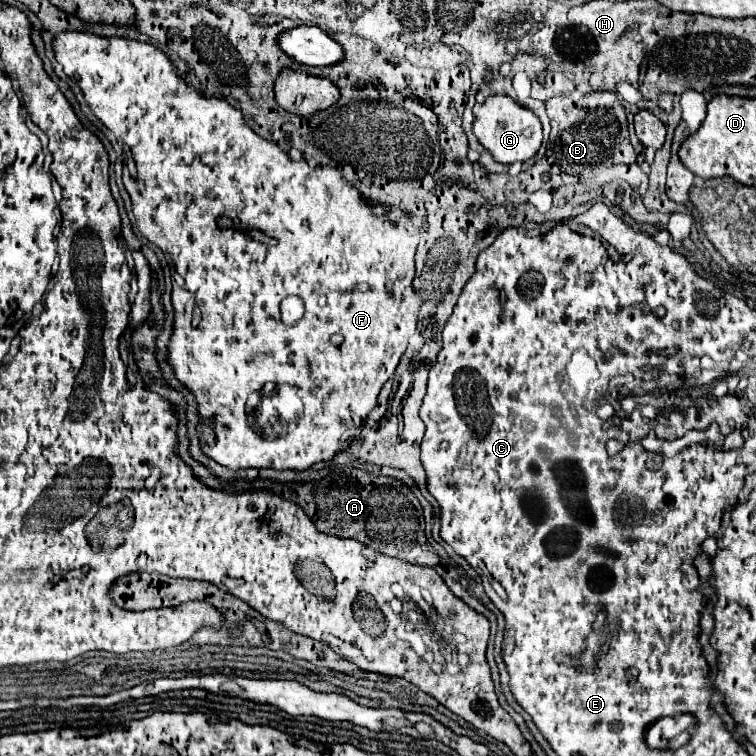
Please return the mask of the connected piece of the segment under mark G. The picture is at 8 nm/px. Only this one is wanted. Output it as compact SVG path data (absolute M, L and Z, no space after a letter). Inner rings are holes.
M494 94L488 96L484 102L474 104L472 132L480 140L480 144L492 154L492 158L500 164L526 162L538 152L542 144L542 126L538 116L504 94Z

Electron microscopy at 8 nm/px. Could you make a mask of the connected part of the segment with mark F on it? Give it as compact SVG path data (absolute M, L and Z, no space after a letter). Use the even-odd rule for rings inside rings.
M62 32L54 40L54 52L56 52L56 60L64 66L64 72L68 76L72 76L76 80L76 84L82 88L84 98L86 98L88 106L92 108L92 112L96 114L96 118L108 130L112 130L116 134L116 140L128 150L128 158L134 160L134 164L136 164L136 178L132 180L132 174L130 174L128 164L126 164L126 168L124 168L124 186L126 186L126 190L128 190L128 194L132 198L132 204L134 204L132 212L134 212L134 218L136 218L136 226L174 264L174 272L176 272L174 288L172 288L174 336L172 336L172 342L168 344L168 362L172 364L176 378L182 384L186 384L194 392L194 396L198 400L200 418L202 418L202 424L200 424L202 442L204 442L204 432L208 432L208 434L212 434L216 438L214 444L204 444L202 446L204 454L214 458L218 464L230 466L230 468L278 468L278 470L294 468L294 470L306 470L314 462L330 460L338 450L347 449L350 440L342 443L342 434L348 428L360 428L364 424L366 416L376 406L376 398L378 398L380 388L394 374L394 370L398 366L398 360L400 360L400 356L404 354L404 350L408 346L408 338L416 332L416 316L418 316L418 308L420 308L420 298L412 290L412 282L415 277L414 257L416 246L418 246L418 228L412 224L410 216L400 212L400 210L390 210L386 222L380 222L372 214L370 204L364 198L360 198L360 194L350 184L346 184L346 180L340 176L340 172L336 168L330 168L330 166L310 168L308 162L304 162L304 160L298 160L298 162L290 160L288 154L282 152L274 142L264 140L258 134L254 134L244 124L240 110L230 106L226 100L206 98L200 92L196 92L192 86L188 86L176 74L176 68L168 60L168 56L162 54L152 44L144 44L144 42L136 42L136 40L124 40L124 38L100 38L100 36L86 34L86 32ZM220 218L236 220L244 230L238 230L236 224L226 226L226 222L222 226L222 224L218 224ZM250 230L258 230L258 232L262 232L266 236L272 236L272 238L254 236ZM224 234L226 236L234 234L234 238L244 240L244 242L238 242L238 246L240 246L238 258L244 260L244 264L238 264L238 278L220 276L220 238L224 238ZM288 294L298 294L306 302L304 318L294 328L286 328L284 324L280 324L280 310L278 310L278 306L280 306L280 300L286 298ZM268 380L282 380L282 382L288 382L290 386L298 388L298 396L304 402L304 418L296 424L296 432L294 434L290 432L286 436L278 436L274 440L258 436L250 428L250 424L246 422L246 412L244 412L244 404L246 404L248 396L252 392L260 390L262 384L266 384Z

